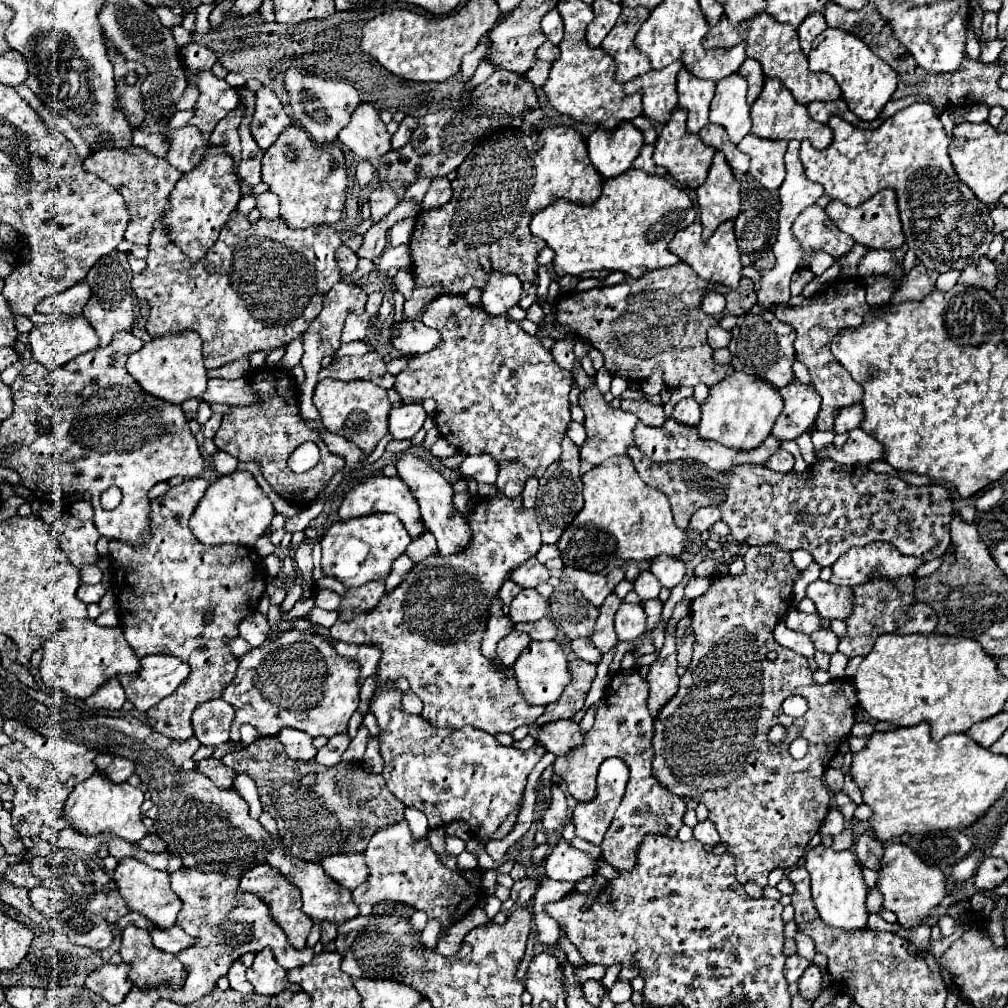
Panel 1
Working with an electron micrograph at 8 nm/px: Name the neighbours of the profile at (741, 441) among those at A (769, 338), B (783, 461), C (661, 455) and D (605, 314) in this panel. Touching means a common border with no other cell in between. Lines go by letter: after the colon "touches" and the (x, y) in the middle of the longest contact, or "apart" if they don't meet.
A: touches (760, 376)
B: apart
C: touches (727, 445)
D: touches (722, 379)

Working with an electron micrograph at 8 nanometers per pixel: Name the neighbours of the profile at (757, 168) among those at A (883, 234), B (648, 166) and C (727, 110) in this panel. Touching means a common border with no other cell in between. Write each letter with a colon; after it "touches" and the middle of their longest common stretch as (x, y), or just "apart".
A: apart
B: apart
C: touches (743, 137)

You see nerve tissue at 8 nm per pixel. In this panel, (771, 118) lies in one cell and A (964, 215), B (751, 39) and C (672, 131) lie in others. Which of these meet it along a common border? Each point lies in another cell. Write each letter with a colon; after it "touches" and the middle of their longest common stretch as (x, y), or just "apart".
A: touches (824, 147)
B: touches (786, 88)
C: apart

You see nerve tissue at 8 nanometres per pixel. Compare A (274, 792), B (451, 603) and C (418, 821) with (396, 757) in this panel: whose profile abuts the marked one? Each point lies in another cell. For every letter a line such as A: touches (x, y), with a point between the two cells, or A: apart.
A: touches (391, 792)
B: touches (455, 728)
C: touches (422, 812)

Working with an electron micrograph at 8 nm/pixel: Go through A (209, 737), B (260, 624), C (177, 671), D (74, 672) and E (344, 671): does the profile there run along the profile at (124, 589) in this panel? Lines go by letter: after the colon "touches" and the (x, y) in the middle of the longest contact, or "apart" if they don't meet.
A: touches (194, 711)
B: touches (243, 620)
C: touches (180, 683)
D: touches (129, 643)
E: touches (233, 677)

